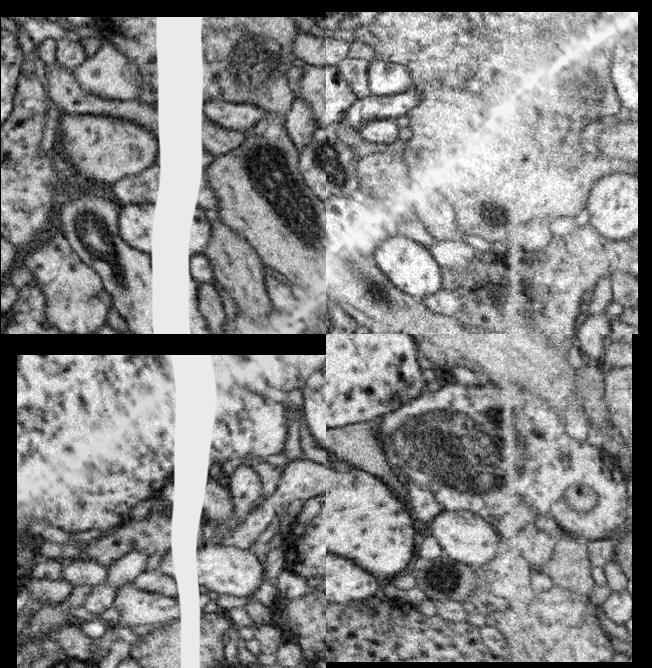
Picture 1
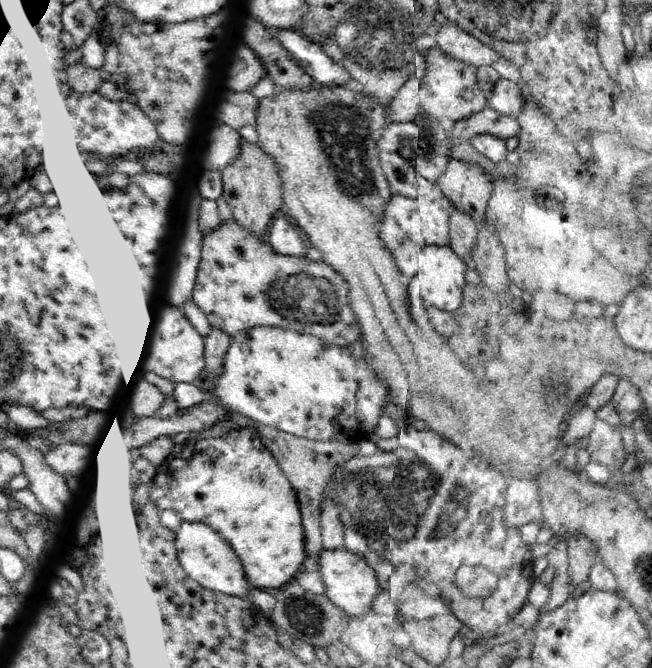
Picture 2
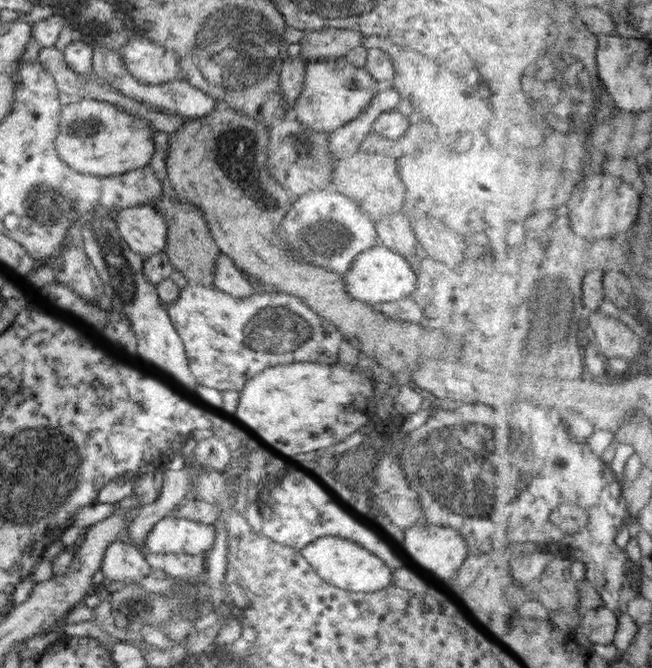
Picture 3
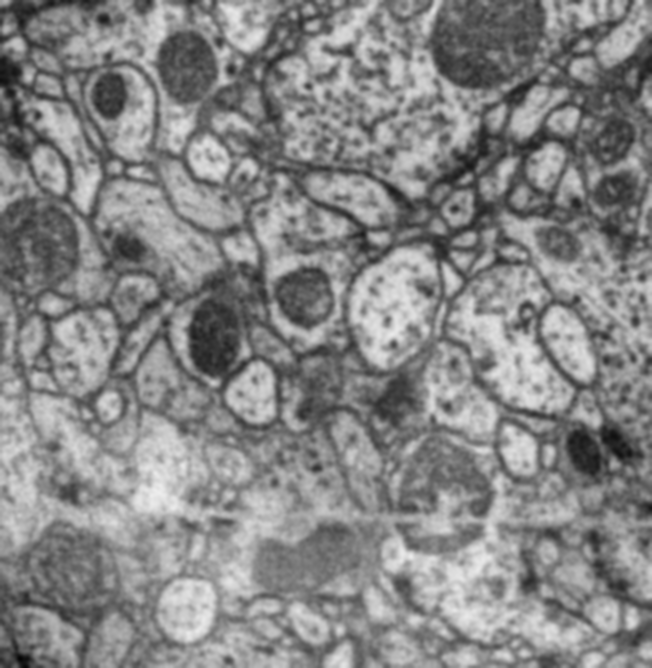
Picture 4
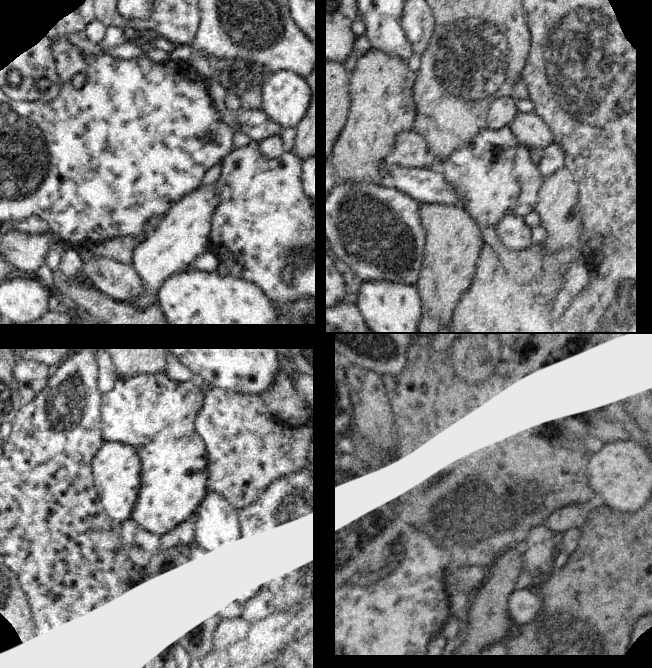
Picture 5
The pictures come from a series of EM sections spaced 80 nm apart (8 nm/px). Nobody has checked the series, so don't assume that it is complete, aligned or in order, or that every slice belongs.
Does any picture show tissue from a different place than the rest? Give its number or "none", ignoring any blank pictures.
none

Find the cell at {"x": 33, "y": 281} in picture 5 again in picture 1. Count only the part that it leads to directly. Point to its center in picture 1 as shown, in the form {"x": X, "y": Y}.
{"x": 227, "y": 571}

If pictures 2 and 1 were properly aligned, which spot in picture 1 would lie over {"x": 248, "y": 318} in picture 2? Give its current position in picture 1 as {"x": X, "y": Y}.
{"x": 303, "y": 369}

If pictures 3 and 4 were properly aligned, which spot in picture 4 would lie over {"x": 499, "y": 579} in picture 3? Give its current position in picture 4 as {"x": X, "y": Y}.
{"x": 555, "y": 521}

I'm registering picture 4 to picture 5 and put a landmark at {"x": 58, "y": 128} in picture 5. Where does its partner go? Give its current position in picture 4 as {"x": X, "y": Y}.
{"x": 413, "y": 55}

